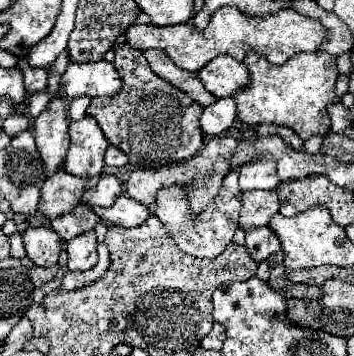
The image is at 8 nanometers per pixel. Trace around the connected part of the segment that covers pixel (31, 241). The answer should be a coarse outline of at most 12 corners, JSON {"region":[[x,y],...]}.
{"region":[[46,226],[24,234],[36,266],[56,266],[62,240]]}

